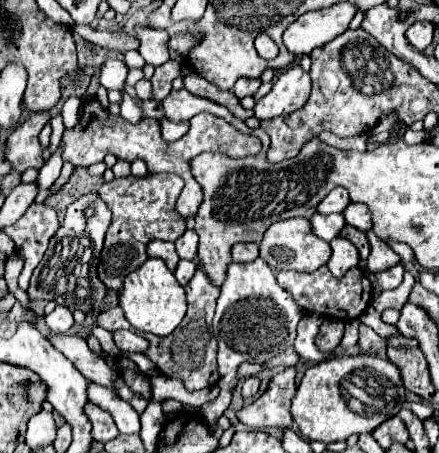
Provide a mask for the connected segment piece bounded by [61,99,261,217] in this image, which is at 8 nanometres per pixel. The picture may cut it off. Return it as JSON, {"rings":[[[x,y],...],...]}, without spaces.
{"rings":[[[97,99],[87,101],[87,105],[91,105],[89,109],[95,109],[95,115],[89,119],[89,123],[85,125],[85,129],[71,129],[65,131],[63,135],[63,159],[71,161],[75,167],[89,167],[93,163],[99,163],[105,159],[107,153],[113,153],[117,159],[125,159],[125,161],[133,161],[133,159],[143,159],[147,163],[149,173],[177,173],[179,177],[183,177],[185,187],[175,203],[175,211],[179,215],[195,215],[195,211],[199,209],[199,203],[203,199],[203,193],[199,191],[199,183],[195,183],[193,175],[191,175],[191,167],[189,161],[203,152],[224,153],[231,158],[241,158],[249,155],[256,155],[261,151],[261,143],[259,139],[255,139],[253,135],[241,133],[237,131],[233,125],[229,125],[227,121],[209,115],[209,113],[199,113],[191,119],[191,129],[185,137],[181,137],[175,143],[167,143],[161,133],[159,133],[159,123],[157,119],[143,119],[141,123],[133,125],[125,119],[121,119],[119,115],[111,115],[109,111],[101,111],[101,107],[97,105]]]}

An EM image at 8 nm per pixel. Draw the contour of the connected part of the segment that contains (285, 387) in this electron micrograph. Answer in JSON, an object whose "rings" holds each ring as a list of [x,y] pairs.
{"rings":[[[285,367],[271,381],[267,391],[237,411],[237,419],[251,429],[287,429],[293,425],[289,401],[295,395],[295,367]]]}

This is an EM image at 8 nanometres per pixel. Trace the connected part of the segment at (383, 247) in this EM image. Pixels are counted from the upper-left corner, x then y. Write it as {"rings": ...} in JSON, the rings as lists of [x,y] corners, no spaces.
{"rings":[[[367,231],[367,237],[369,237],[369,245],[371,245],[371,253],[369,253],[369,259],[367,259],[367,269],[371,273],[381,273],[381,271],[391,269],[393,265],[401,263],[399,255],[385,241],[381,241],[373,231]]]}

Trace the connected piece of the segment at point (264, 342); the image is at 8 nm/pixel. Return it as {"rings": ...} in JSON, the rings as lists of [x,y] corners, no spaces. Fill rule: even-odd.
{"rings":[[[257,257],[251,263],[231,263],[227,267],[227,277],[221,287],[221,295],[217,299],[217,311],[213,319],[215,339],[219,341],[219,387],[221,393],[215,401],[205,403],[201,407],[201,419],[211,427],[225,413],[231,401],[231,393],[239,383],[237,369],[241,363],[265,363],[271,357],[283,353],[293,345],[295,329],[299,319],[303,317],[303,309],[297,307],[295,299],[277,285],[275,273],[271,267]]]}

